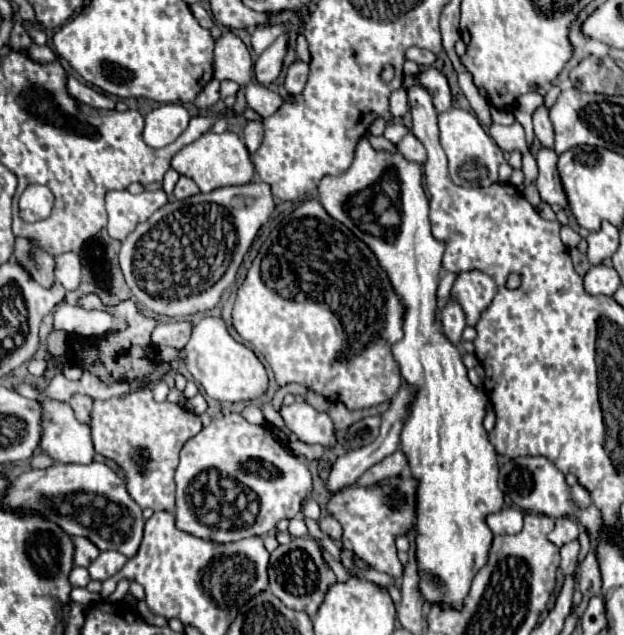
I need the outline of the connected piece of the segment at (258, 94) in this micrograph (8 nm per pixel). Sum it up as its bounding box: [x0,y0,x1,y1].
[246,82,290,118]

